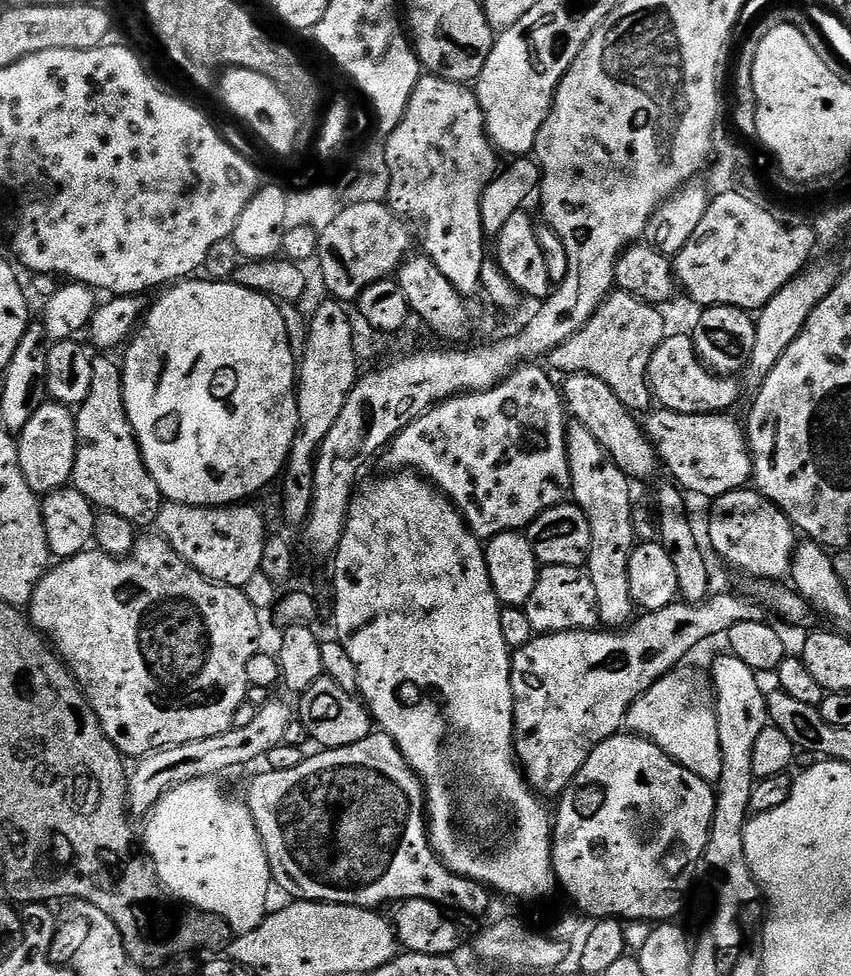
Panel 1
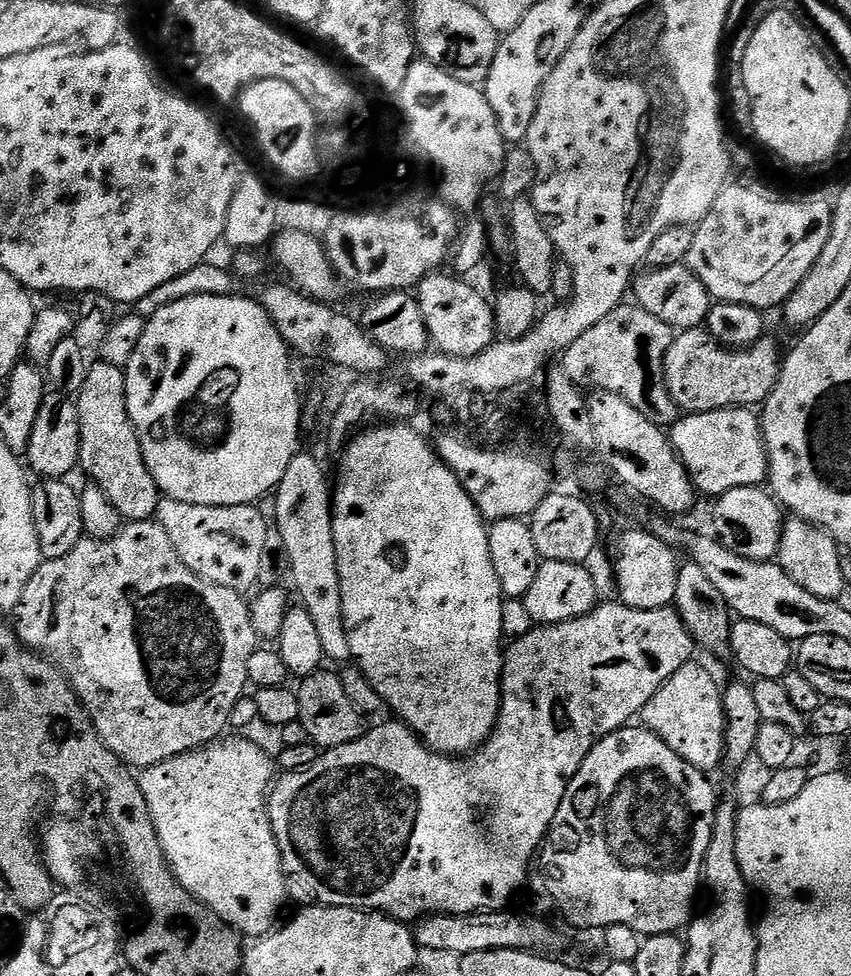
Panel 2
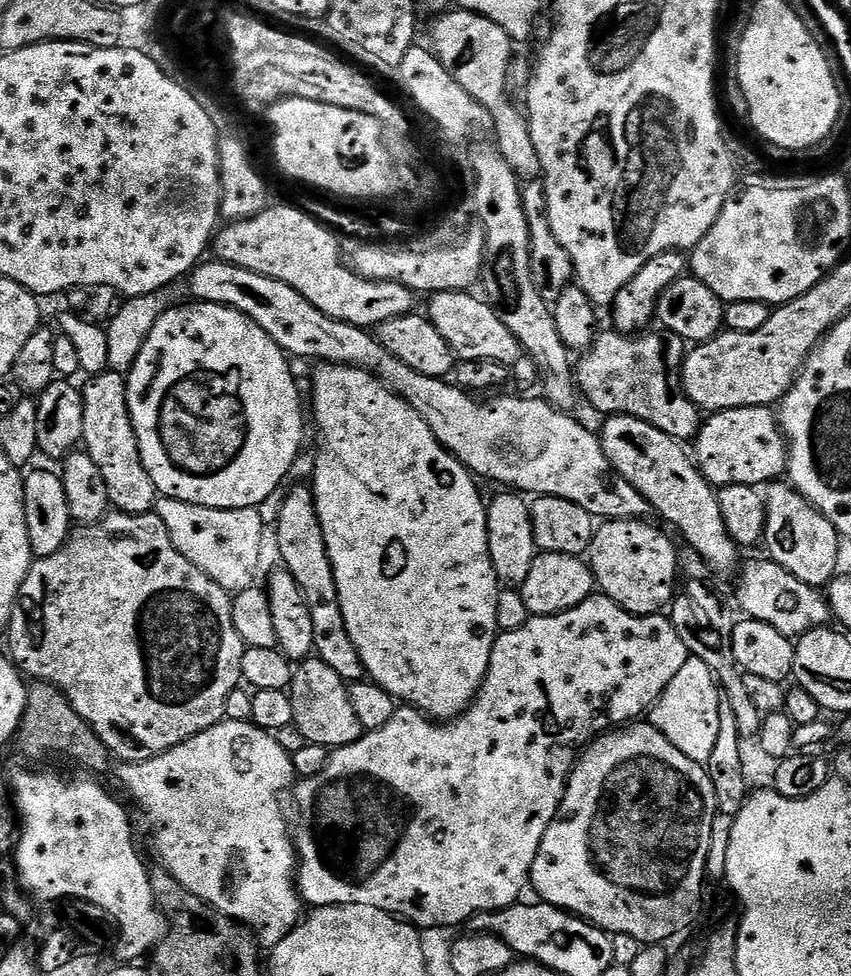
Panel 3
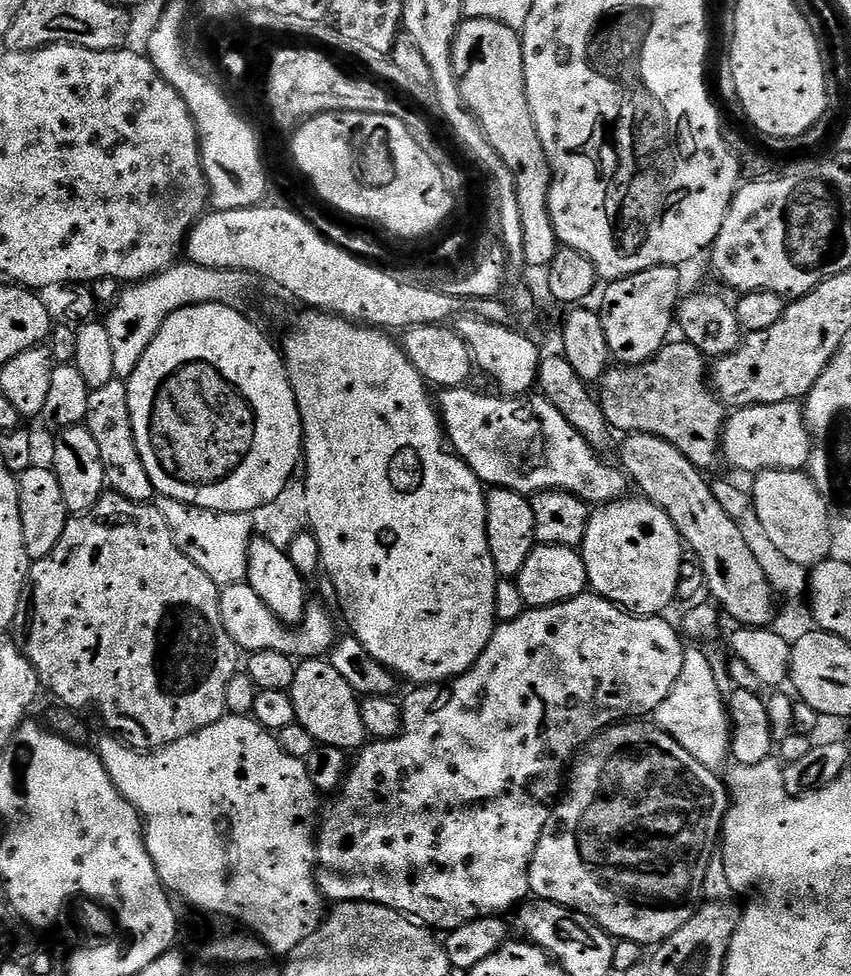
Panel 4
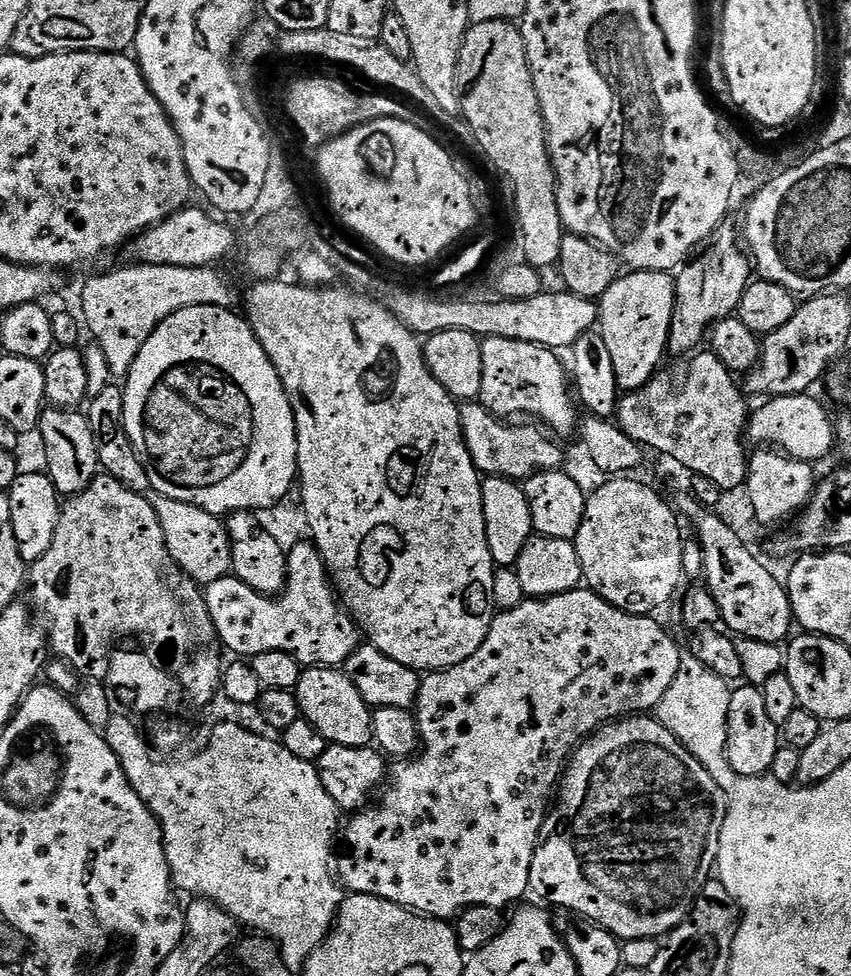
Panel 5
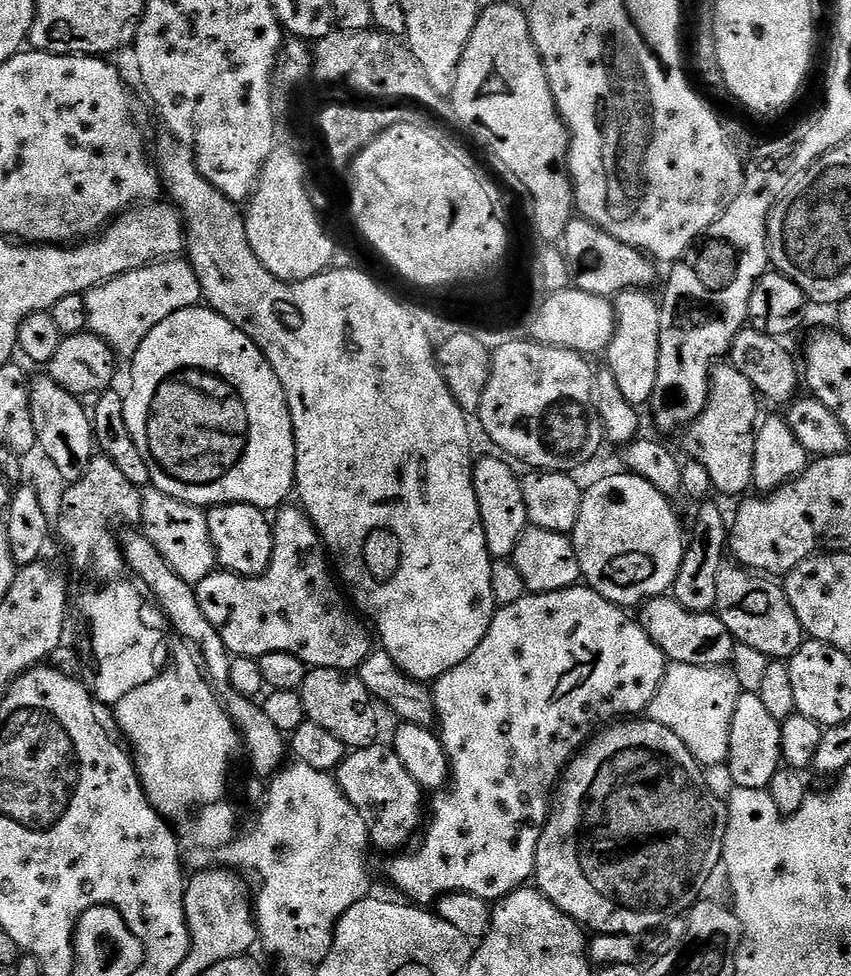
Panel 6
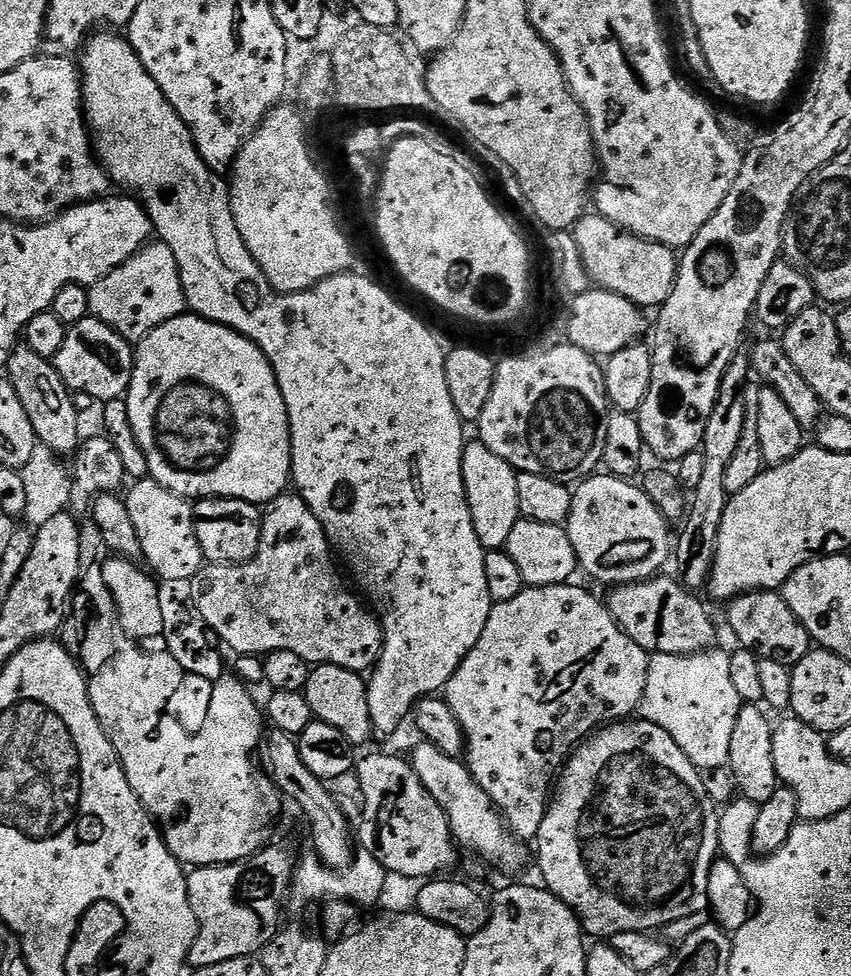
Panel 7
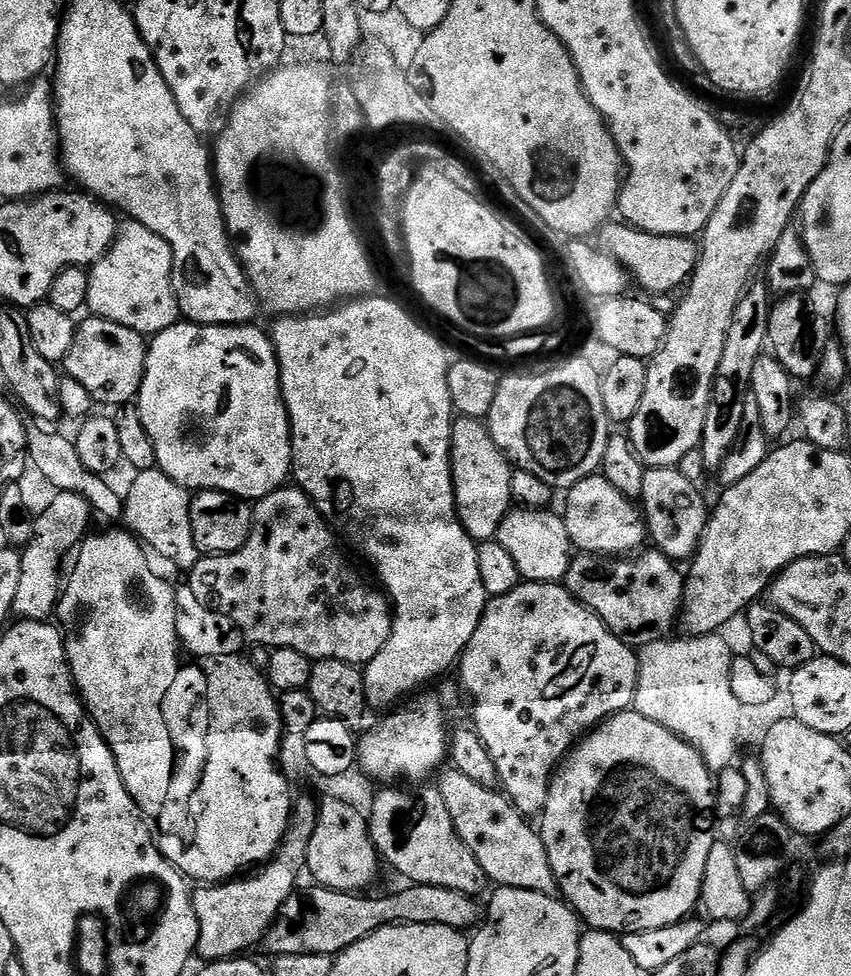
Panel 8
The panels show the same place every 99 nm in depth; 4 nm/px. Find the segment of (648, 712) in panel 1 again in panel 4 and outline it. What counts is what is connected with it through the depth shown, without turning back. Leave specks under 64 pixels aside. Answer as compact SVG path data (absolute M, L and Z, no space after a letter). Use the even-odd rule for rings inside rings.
M699 646L685 647L682 674L678 674L678 682L674 682L670 694L657 706L654 720L663 732L669 732L676 739L690 758L698 758L702 766L720 770L724 763L729 763L730 723L726 702L718 692L713 671Z

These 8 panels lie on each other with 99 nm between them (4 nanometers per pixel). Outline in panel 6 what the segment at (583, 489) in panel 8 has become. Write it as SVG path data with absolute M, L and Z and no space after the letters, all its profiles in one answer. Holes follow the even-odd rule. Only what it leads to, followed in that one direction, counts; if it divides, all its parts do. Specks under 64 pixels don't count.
M620 470L617 476L604 476L597 484L587 485L584 497L582 498L582 510L578 510L576 529L570 534L572 545L576 547L576 553L578 554L583 583L598 594L602 594L602 598L606 598L612 604L620 605L625 610L639 609L648 600L653 600L655 596L665 595L671 589L674 578L678 578L678 566L682 566L682 558L684 557L686 547L686 532L685 529L684 532L680 529L680 520L676 517L672 504L673 501L660 493L646 478L635 476L627 470Z

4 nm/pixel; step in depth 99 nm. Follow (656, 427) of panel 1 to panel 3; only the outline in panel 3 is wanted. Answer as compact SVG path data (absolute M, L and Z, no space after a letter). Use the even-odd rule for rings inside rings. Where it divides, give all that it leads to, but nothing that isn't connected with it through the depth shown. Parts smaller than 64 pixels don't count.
M771 407L711 413L701 423L694 447L696 467L717 489L731 484L751 488L764 486L779 481L788 470L788 441L784 439L777 413Z

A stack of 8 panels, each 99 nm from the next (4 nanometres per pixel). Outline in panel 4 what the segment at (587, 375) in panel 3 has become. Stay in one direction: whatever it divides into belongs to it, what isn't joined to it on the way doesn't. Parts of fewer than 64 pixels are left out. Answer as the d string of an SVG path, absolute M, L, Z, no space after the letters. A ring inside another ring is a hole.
M683 338L677 341L677 344L665 344L658 355L641 364L609 367L598 382L598 401L612 430L620 431L620 434L641 432L662 438L678 449L694 467L709 470L722 460L720 438L724 434L726 408L710 387L710 368L704 353Z

